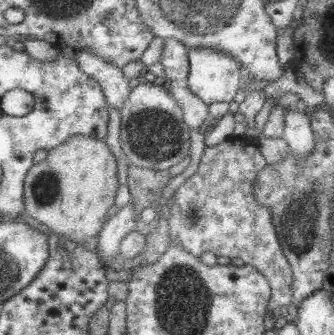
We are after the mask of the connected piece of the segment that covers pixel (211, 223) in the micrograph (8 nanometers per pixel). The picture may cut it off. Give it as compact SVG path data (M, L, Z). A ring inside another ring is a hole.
M245 135L206 147L198 170L174 192L167 220L170 246L179 244L199 259L205 252L241 258L267 278L272 290L269 306L277 308L293 303L294 276L271 223L271 209L259 205L253 195L253 184L267 164L255 140Z

